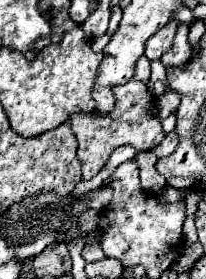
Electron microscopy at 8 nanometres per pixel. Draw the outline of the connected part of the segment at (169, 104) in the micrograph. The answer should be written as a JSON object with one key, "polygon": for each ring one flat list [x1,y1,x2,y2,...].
{"polygon":[[169,91,157,99,157,115,161,115,159,119,165,119,169,113,173,113,179,107,179,101,181,101,179,97,181,95,177,95,175,91]]}

